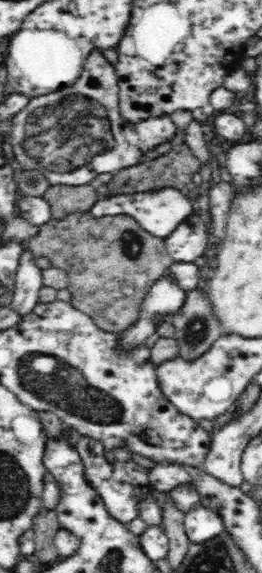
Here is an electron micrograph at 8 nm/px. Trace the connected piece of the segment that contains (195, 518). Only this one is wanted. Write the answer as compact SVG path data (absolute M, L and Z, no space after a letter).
M200 504L184 514L184 528L191 543L205 543L218 535L224 534L224 520L216 509Z

